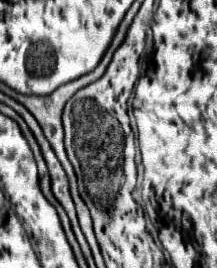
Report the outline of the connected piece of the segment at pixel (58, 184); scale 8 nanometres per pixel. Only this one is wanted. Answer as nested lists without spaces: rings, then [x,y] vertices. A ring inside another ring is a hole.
[[[50,174],[50,180],[52,180],[52,192],[54,192],[56,200],[62,204],[62,208],[66,210],[66,214],[70,218],[70,224],[72,224],[72,230],[80,228],[78,220],[76,220],[74,202],[72,202],[70,192],[68,192],[68,178],[66,178],[66,174]]]

